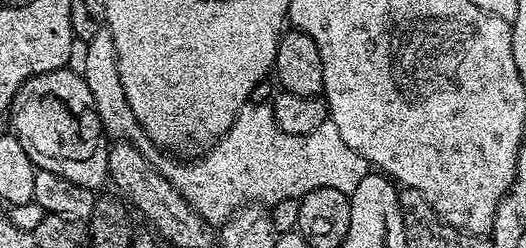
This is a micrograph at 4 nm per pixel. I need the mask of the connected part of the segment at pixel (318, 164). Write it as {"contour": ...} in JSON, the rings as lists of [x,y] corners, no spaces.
{"contour":[[[102,27],[88,42],[83,76],[87,87],[91,87],[102,120],[110,126],[118,125],[125,132],[122,133],[124,140],[130,141],[211,227],[223,224],[233,212],[234,216],[250,203],[276,203],[288,197],[300,199],[323,187],[335,187],[335,191],[351,195],[371,172],[371,162],[348,144],[344,132],[336,124],[320,125],[310,133],[284,133],[268,108],[254,107],[241,110],[228,133],[206,152],[210,153],[202,161],[172,161],[168,157],[170,154],[145,134],[145,128],[131,111],[123,91],[121,73],[117,69],[113,32]]]}

